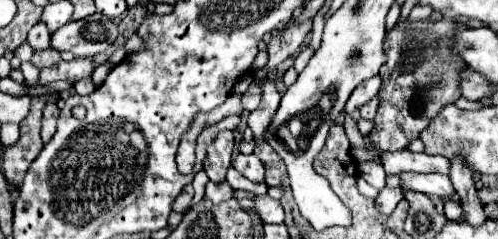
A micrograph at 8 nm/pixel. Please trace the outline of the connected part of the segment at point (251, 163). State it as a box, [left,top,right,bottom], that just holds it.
[233,153,265,183]

